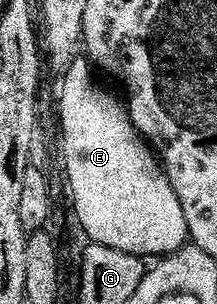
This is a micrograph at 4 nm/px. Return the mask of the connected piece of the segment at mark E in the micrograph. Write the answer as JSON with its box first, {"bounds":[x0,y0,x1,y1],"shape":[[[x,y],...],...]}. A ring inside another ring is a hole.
{"bounds":[62,57,189,258],"shape":[[[75,57],[74,61],[66,67],[62,78],[62,158],[66,161],[66,174],[70,177],[70,198],[74,201],[76,216],[91,243],[98,246],[116,248],[117,251],[128,252],[141,258],[156,256],[155,258],[166,257],[167,254],[175,254],[183,249],[189,241],[187,232],[187,221],[184,217],[183,205],[176,196],[172,184],[168,180],[165,170],[162,169],[161,161],[154,153],[149,142],[143,138],[142,133],[132,124],[127,103],[121,97],[117,98],[110,90],[105,90],[100,83],[94,79],[96,70],[85,57]]]}

